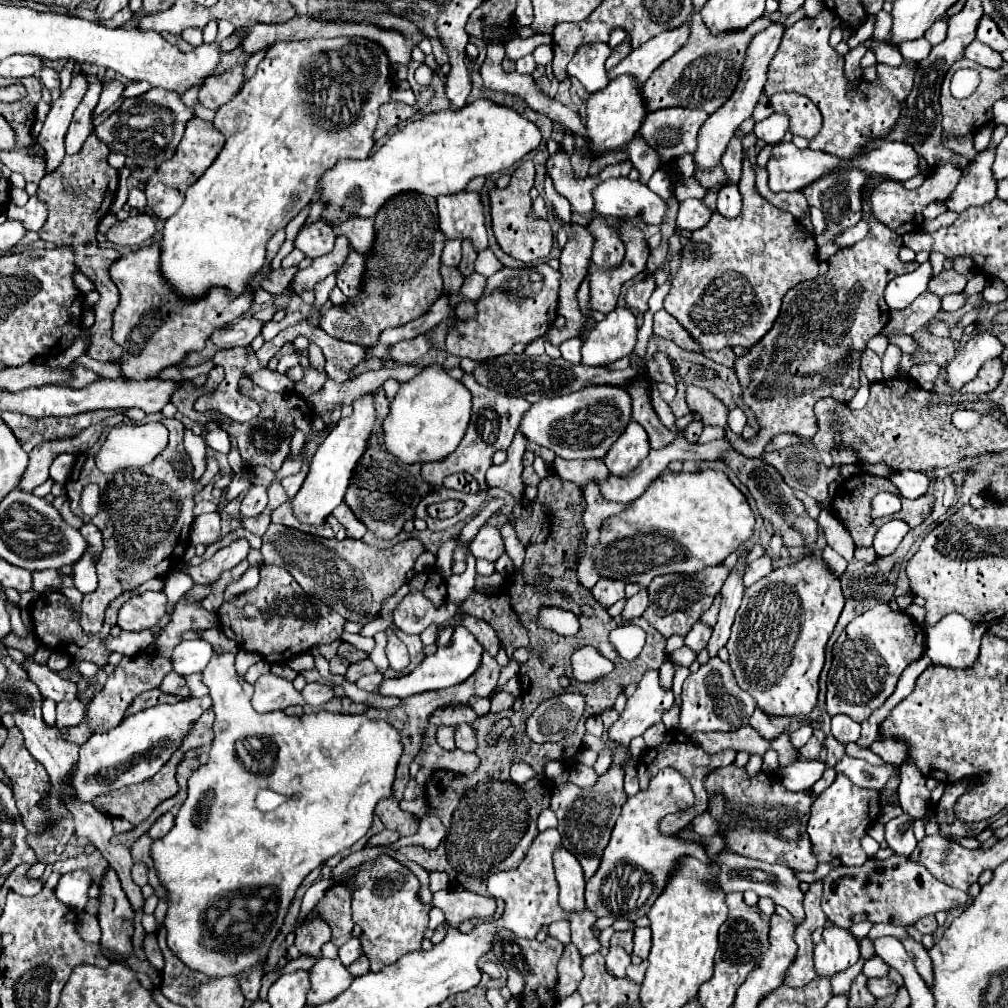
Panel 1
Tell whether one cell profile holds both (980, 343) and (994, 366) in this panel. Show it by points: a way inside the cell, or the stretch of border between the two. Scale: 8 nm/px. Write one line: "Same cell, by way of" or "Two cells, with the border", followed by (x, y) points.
Two cells, with the border (959, 391), (964, 385), (975, 379), (978, 371), (986, 361), (1000, 358)

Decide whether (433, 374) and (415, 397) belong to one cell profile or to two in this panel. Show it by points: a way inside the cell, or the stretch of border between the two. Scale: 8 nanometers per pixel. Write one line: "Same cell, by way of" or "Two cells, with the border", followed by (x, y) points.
Same cell, by way of (428, 389)

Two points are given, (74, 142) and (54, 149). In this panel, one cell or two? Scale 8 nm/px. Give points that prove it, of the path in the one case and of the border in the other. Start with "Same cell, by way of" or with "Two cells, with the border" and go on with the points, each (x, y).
Two cells, with the border (67, 154), (65, 152), (65, 136), (72, 122), (74, 111), (80, 105), (88, 90), (86, 75)

